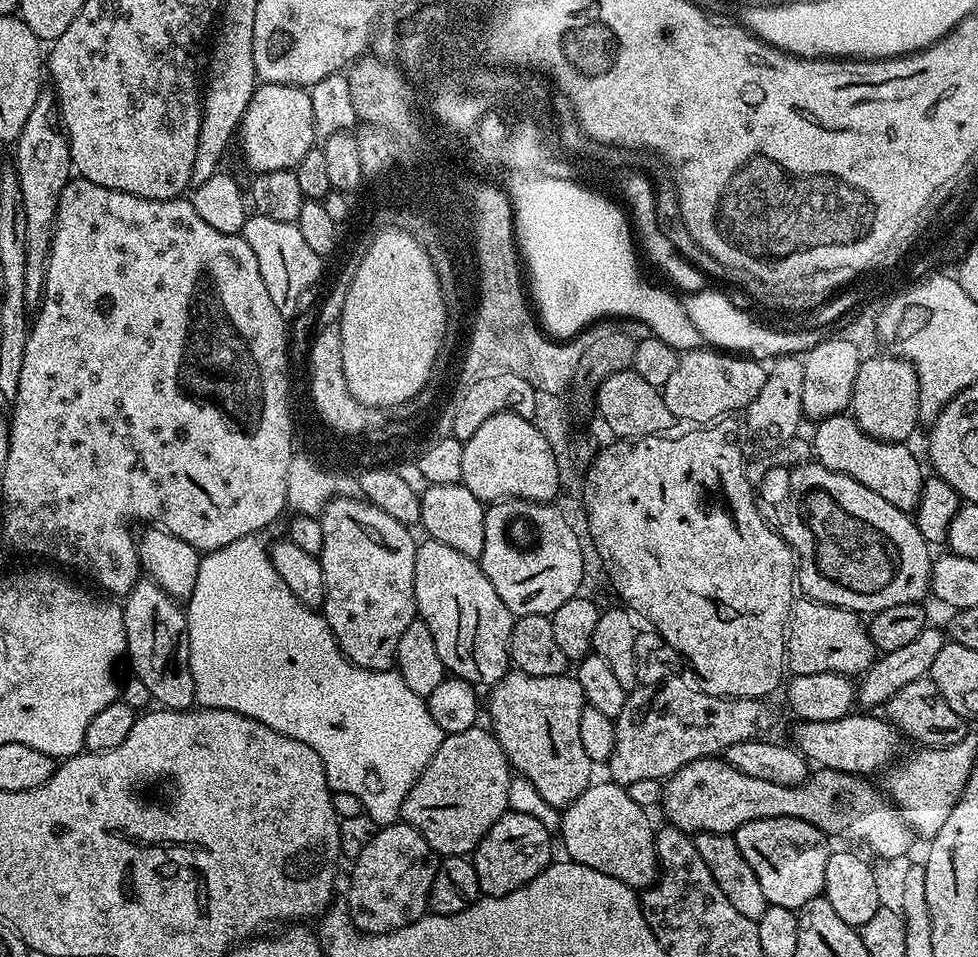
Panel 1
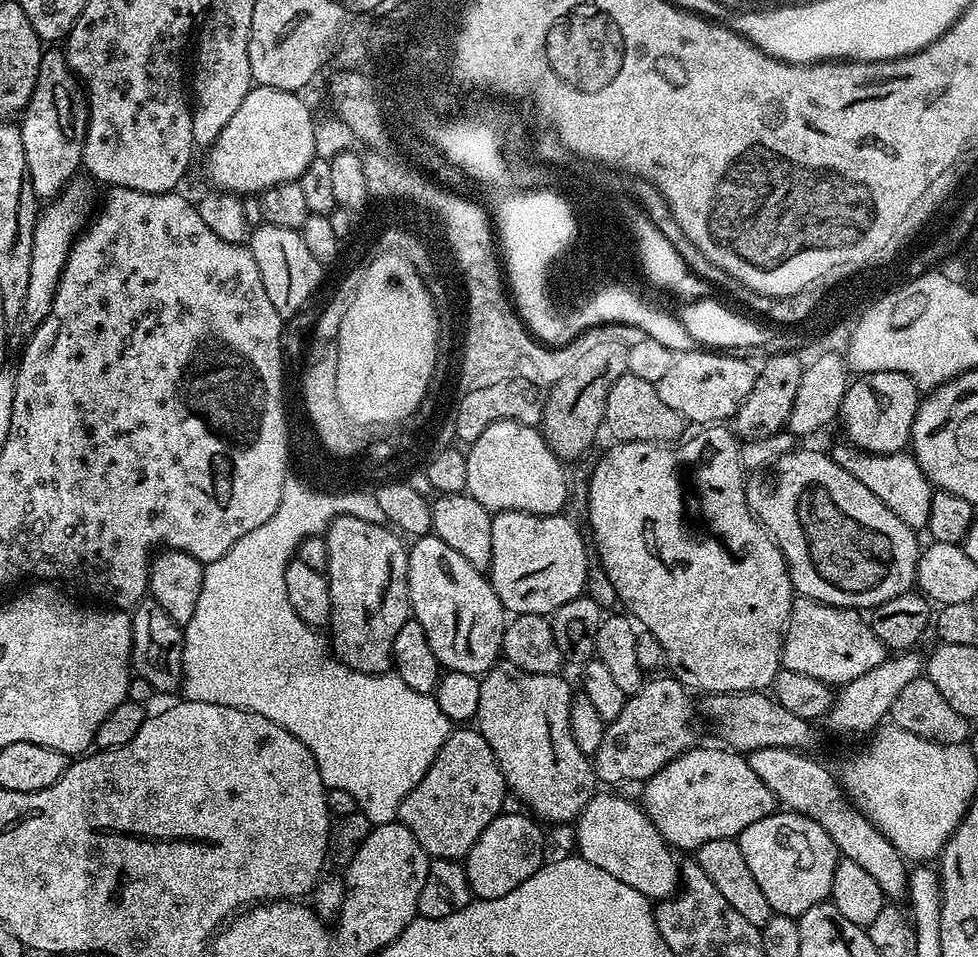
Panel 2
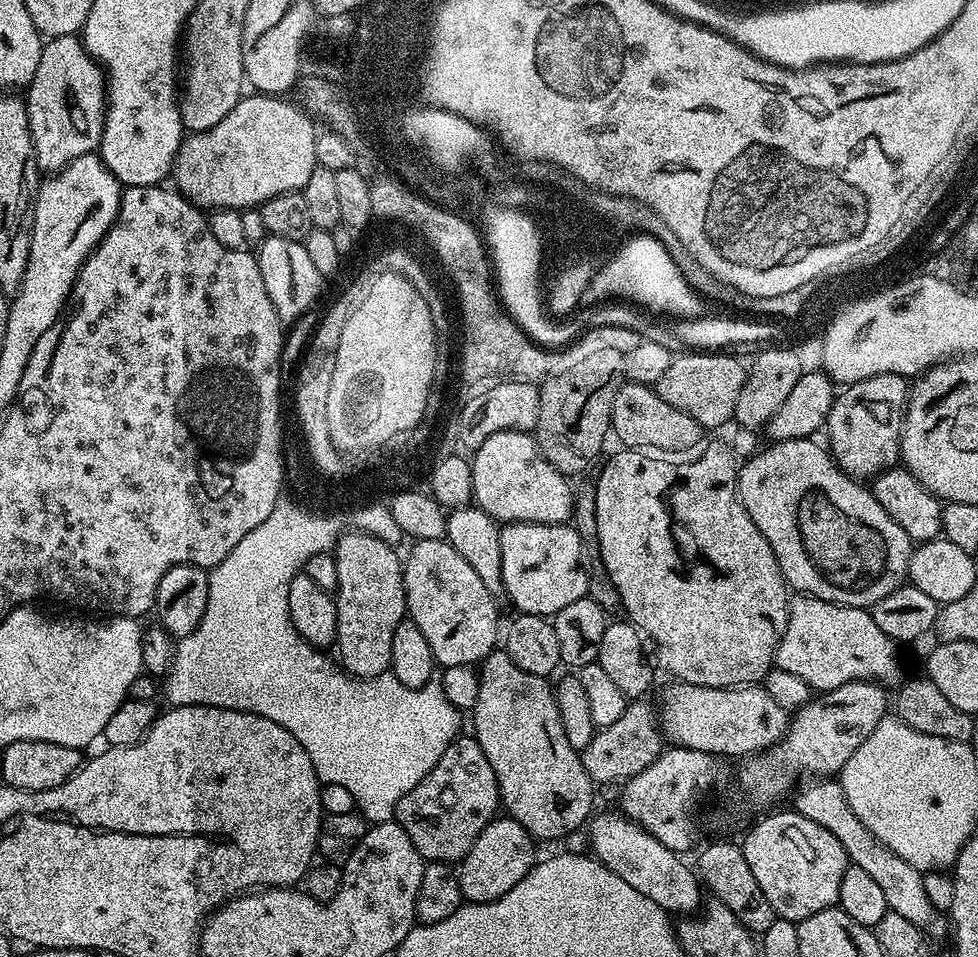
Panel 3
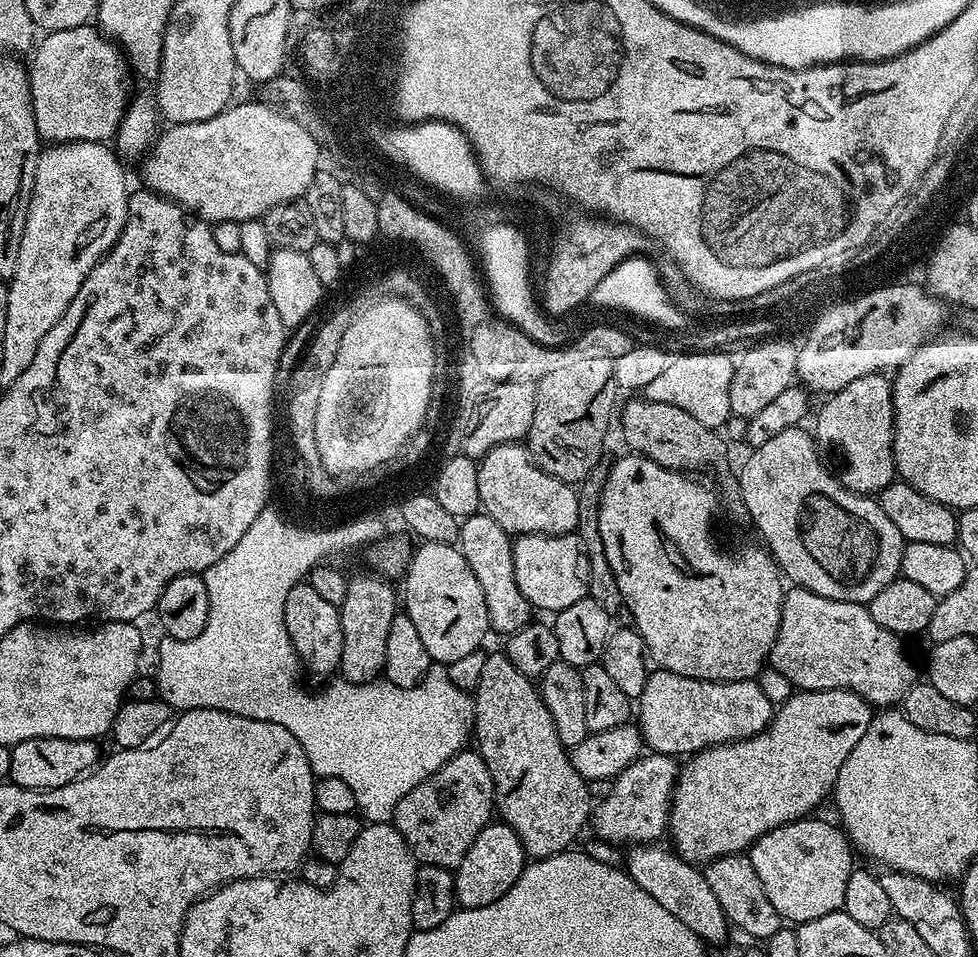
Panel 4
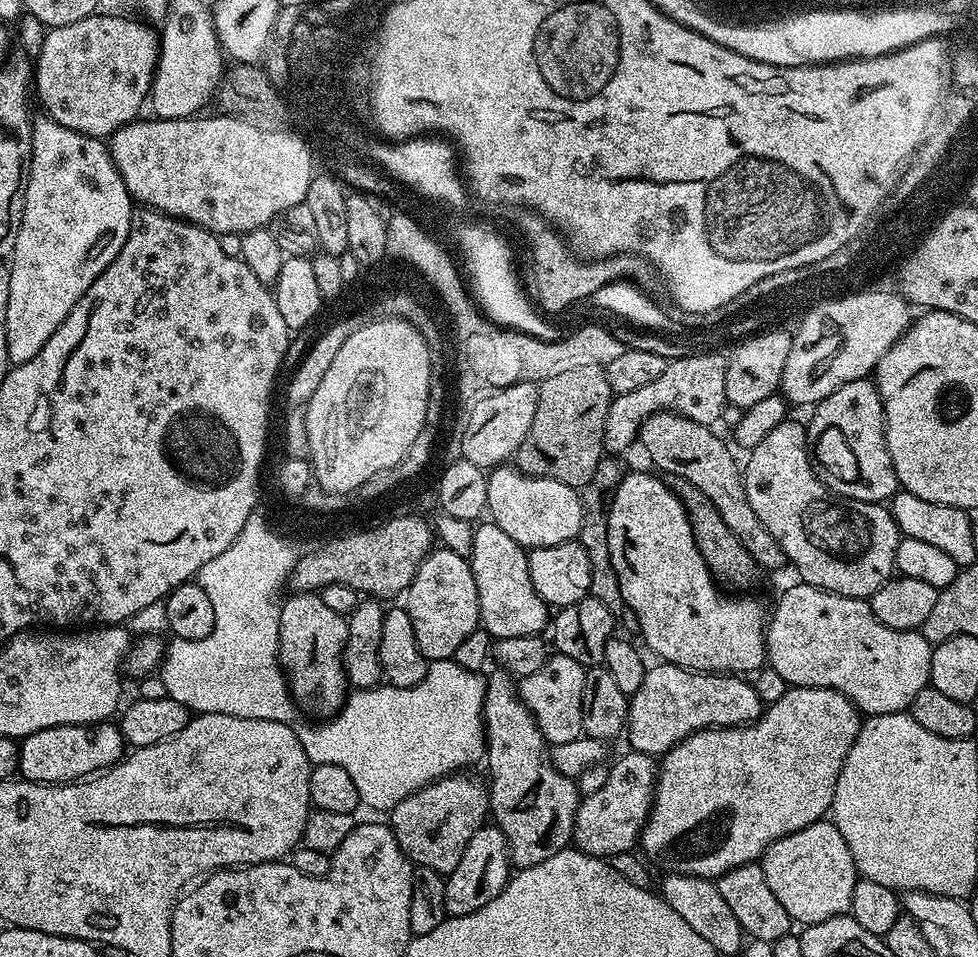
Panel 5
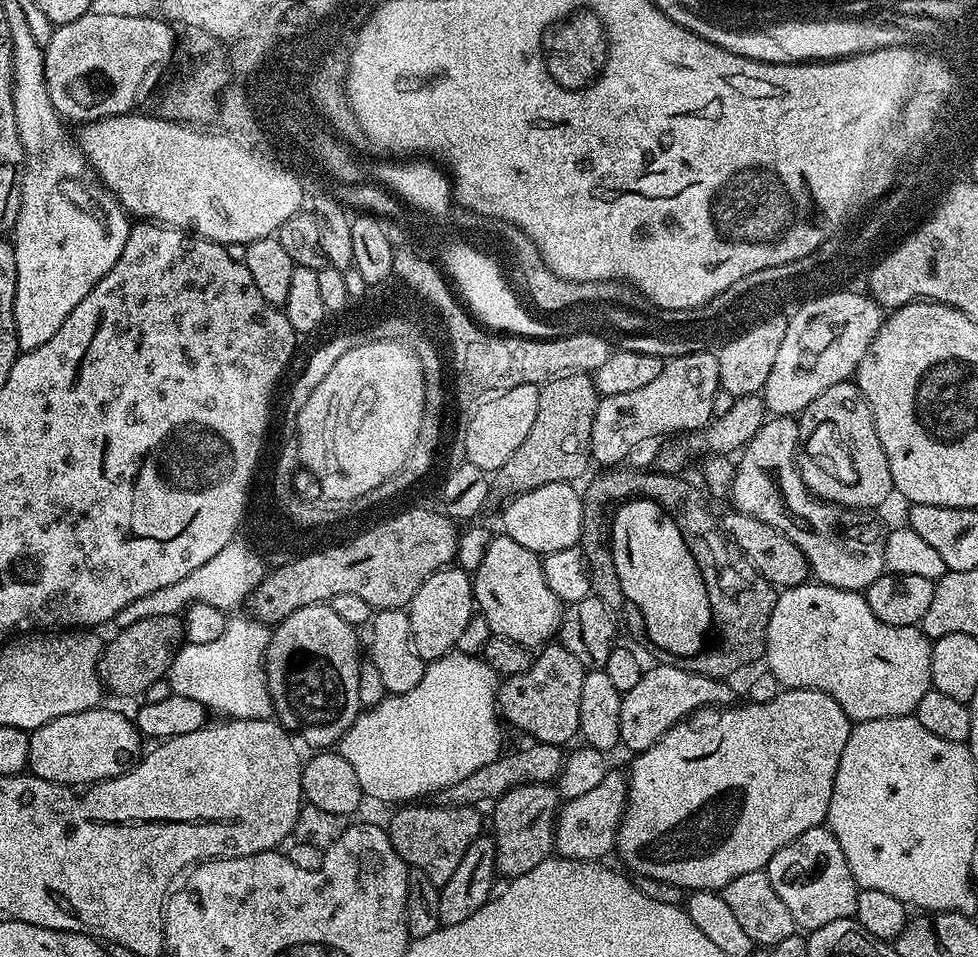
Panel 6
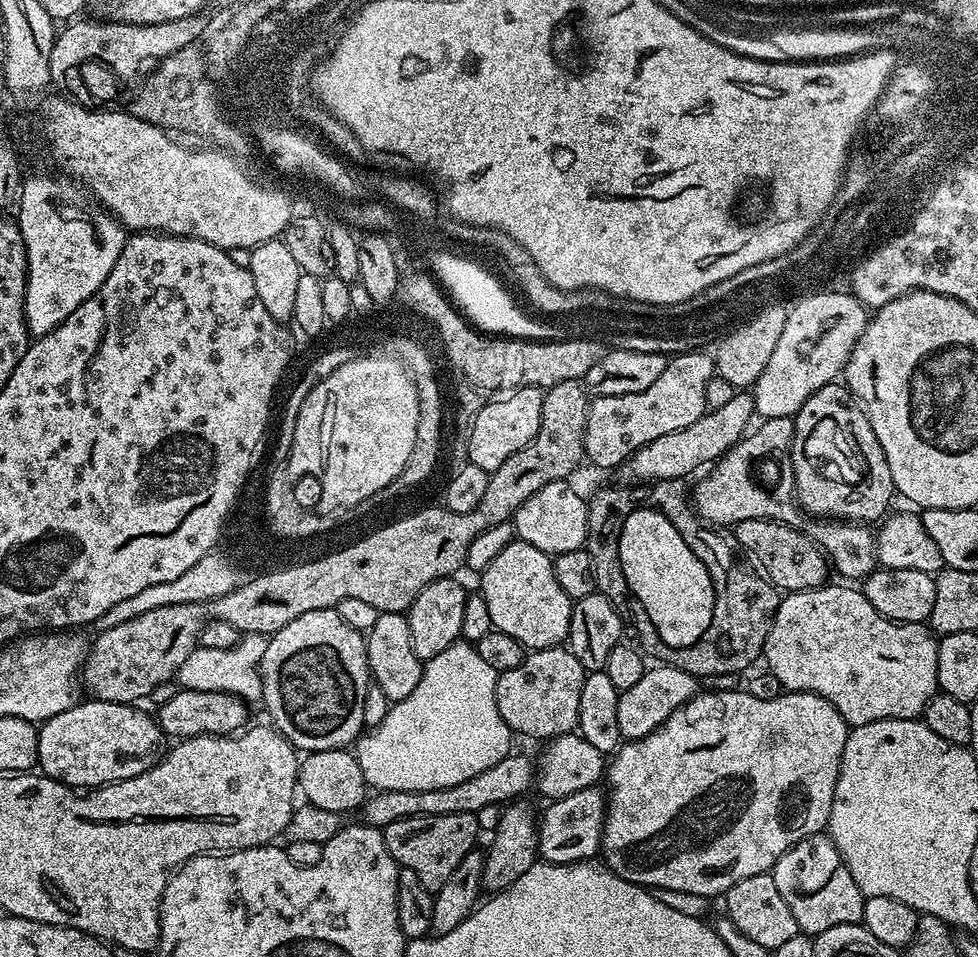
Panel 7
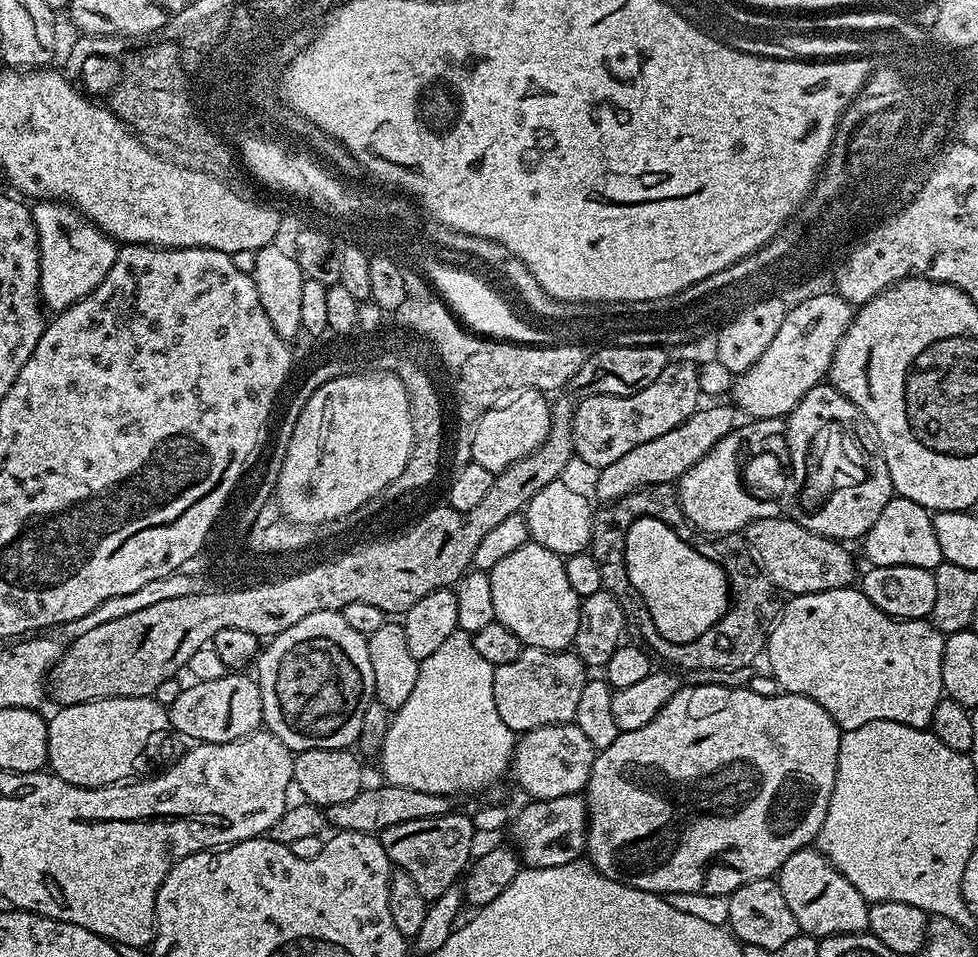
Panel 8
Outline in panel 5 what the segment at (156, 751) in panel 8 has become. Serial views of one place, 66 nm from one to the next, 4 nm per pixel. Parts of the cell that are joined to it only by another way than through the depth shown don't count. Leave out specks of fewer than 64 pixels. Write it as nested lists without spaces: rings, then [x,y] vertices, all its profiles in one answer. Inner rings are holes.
[[[115,723],[71,724],[38,730],[19,741],[19,775],[32,784],[70,784],[91,778],[119,764],[126,752],[124,736]]]

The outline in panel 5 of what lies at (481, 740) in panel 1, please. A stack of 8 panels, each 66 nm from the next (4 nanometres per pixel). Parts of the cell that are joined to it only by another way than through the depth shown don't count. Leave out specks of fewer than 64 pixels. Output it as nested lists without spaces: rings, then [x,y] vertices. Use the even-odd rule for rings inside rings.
[[[453,774],[436,780],[414,794],[402,798],[398,806],[390,809],[390,827],[405,856],[417,868],[430,866],[430,870],[447,874],[458,866],[470,838],[478,834],[490,816],[490,792],[480,780],[468,774]]]

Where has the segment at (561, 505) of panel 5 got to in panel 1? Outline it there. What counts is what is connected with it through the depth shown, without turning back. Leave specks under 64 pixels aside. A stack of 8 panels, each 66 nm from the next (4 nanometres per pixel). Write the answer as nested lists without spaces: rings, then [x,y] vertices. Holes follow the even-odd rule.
[[[513,412],[486,418],[486,422],[478,426],[477,432],[464,441],[462,482],[470,494],[485,502],[509,498],[552,502],[557,499],[562,488],[559,467],[550,443],[529,417]]]

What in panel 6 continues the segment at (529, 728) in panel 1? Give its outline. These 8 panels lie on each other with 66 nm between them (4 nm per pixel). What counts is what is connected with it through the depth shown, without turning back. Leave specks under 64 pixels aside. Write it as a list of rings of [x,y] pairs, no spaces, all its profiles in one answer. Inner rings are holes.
[[[551,783],[523,784],[511,788],[491,805],[492,829],[490,835],[496,841],[496,870],[501,877],[511,878],[534,870],[538,862],[553,855],[556,843],[556,814],[562,807],[562,797]]]

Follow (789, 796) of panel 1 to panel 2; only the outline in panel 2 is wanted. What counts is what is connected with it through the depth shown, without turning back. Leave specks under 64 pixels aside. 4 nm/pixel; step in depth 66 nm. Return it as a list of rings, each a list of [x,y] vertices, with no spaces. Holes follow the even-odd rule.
[[[697,746],[674,758],[642,784],[642,807],[673,849],[701,848],[706,842],[739,837],[746,826],[777,811],[776,796],[750,770],[747,755],[727,747]]]

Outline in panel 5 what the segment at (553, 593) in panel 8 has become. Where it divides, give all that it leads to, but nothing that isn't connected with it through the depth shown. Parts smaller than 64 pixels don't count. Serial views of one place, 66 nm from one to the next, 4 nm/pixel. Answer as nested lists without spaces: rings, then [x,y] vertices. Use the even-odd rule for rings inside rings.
[[[480,522],[475,529],[470,563],[478,586],[483,631],[493,638],[541,635],[549,627],[550,608],[528,577],[528,552],[497,524]]]

